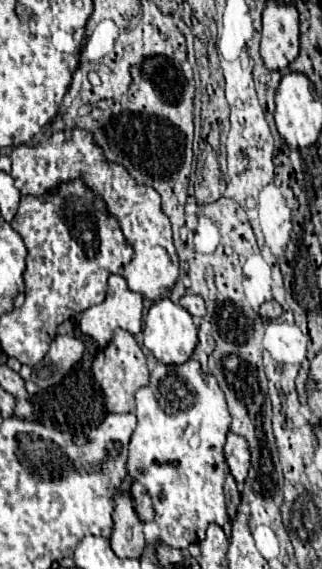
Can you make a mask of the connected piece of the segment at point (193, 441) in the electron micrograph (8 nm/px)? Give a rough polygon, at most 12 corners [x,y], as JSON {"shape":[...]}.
{"shape":[[191,359],[135,393],[127,471],[159,539],[229,523],[229,411]]}

